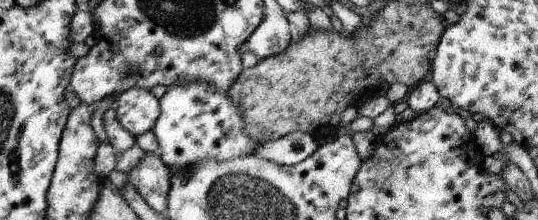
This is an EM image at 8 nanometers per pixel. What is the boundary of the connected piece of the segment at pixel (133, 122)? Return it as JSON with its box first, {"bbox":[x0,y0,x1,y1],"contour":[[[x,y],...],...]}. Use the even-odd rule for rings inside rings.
{"bbox":[115,88,160,138],"contour":[[[133,88],[119,93],[115,109],[120,124],[137,138],[156,125],[160,117],[160,100],[149,90]]]}

